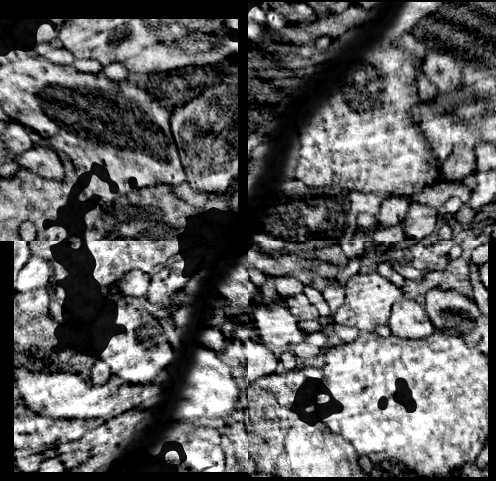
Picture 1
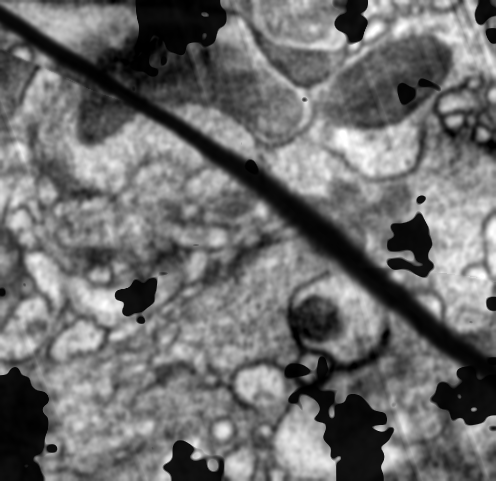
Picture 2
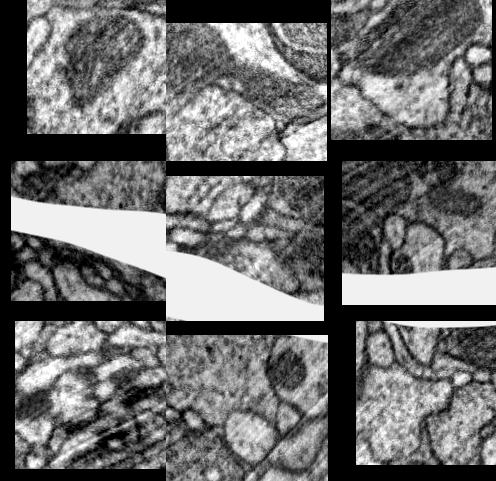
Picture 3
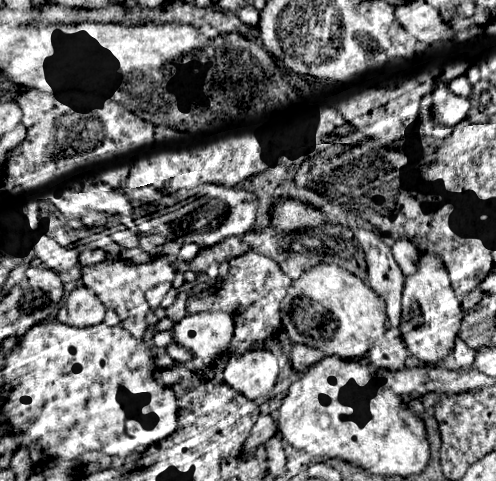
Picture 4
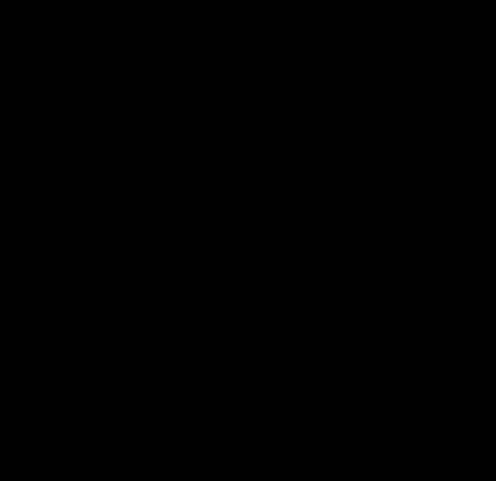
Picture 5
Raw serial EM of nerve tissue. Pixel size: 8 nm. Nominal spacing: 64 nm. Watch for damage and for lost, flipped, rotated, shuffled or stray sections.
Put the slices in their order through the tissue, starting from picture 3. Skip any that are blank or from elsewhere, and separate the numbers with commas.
3, 2, 4, 1

